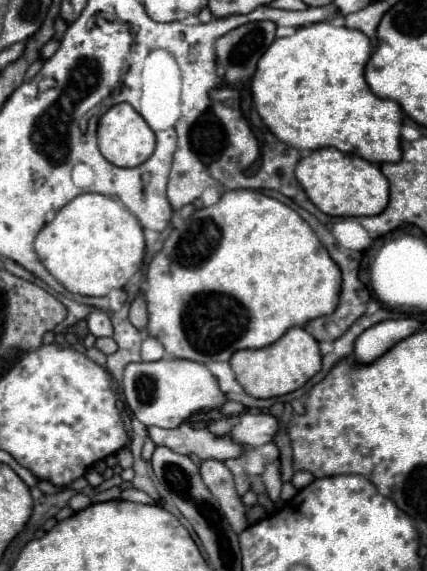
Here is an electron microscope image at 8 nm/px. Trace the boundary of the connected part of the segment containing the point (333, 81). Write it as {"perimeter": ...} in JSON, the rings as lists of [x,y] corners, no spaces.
{"perimeter":[[[317,22],[317,24],[309,24],[309,26],[303,26],[303,28],[297,28],[297,32],[293,36],[287,36],[287,38],[277,38],[269,48],[267,52],[261,56],[259,64],[257,64],[257,72],[251,80],[251,92],[253,92],[253,104],[259,112],[259,116],[263,118],[263,122],[267,124],[267,128],[285,144],[297,148],[297,150],[319,150],[319,148],[337,148],[341,152],[347,152],[347,154],[355,154],[355,156],[361,156],[373,164],[383,164],[383,162],[399,162],[399,158],[403,156],[401,152],[401,126],[403,126],[403,110],[397,102],[391,102],[391,100],[383,100],[375,94],[371,94],[371,88],[367,86],[365,78],[363,78],[363,66],[367,64],[367,58],[371,58],[371,40],[359,32],[359,30],[351,30],[351,28],[345,28],[345,26],[331,26],[329,22]]]}

